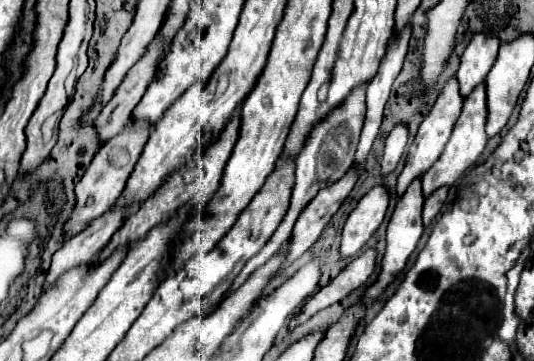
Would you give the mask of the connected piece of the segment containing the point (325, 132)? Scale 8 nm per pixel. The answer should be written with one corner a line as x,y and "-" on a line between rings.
359,89
359,93
351,93
351,97
347,97
347,105
343,105
343,109
335,109
335,113
331,113
331,117
327,117
327,121
323,121
323,125
319,125
319,129
315,129
315,133
311,135
311,141
307,141
307,149
303,149
303,153
299,155
299,161
295,161
295,185
291,189
291,199
289,199
289,209
283,217
283,221
279,223
279,227
275,229
275,233
271,235
271,239
267,241
267,245
247,261
247,265
241,269
239,277
233,281
231,289
223,295
223,299
227,295
231,295
235,289
239,289
247,277
257,271
261,265
265,265
271,257
275,257
279,253
279,249
289,241
293,225
297,221
297,217
301,215
303,207
325,187
333,185
335,181
339,181
349,167
353,165
353,157
355,157
355,149
359,143
359,133
361,133
361,125
363,125
363,109
365,109
365,101
363,101
363,93
365,89

